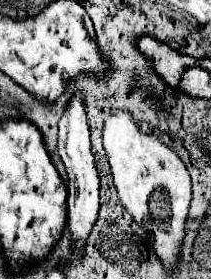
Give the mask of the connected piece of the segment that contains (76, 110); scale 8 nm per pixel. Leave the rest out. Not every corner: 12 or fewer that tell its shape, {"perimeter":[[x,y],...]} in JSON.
{"perimeter":[[77,92],[59,120],[67,226],[83,248],[99,212],[99,172]]}

